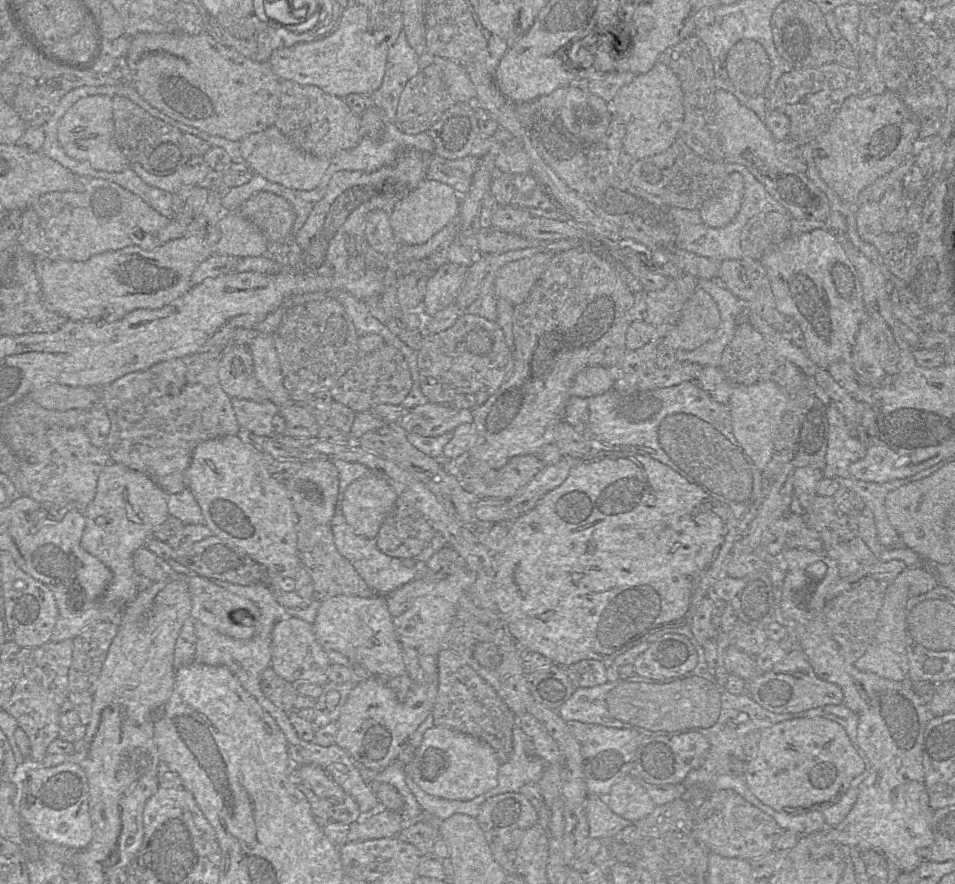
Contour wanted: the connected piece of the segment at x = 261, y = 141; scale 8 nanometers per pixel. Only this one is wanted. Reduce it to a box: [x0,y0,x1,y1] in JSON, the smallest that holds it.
[239,126,331,191]

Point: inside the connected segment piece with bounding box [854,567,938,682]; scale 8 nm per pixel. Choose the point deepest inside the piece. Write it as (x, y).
(887, 657)

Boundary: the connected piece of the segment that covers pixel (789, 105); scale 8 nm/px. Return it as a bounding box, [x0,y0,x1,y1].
[768,62,868,145]

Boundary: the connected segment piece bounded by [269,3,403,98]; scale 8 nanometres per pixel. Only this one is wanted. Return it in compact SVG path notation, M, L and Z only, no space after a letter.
M350 3L341 16L338 28L324 39L297 43L275 50L269 63L280 80L311 85L325 93L343 98L349 94L368 96L382 84L386 56L403 28L401 11L392 14L382 30L369 30L369 15L364 6Z

